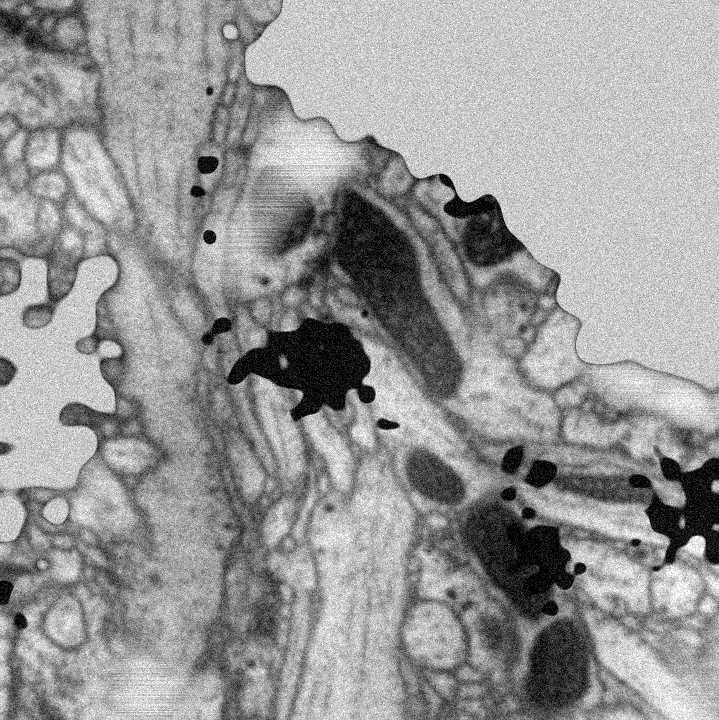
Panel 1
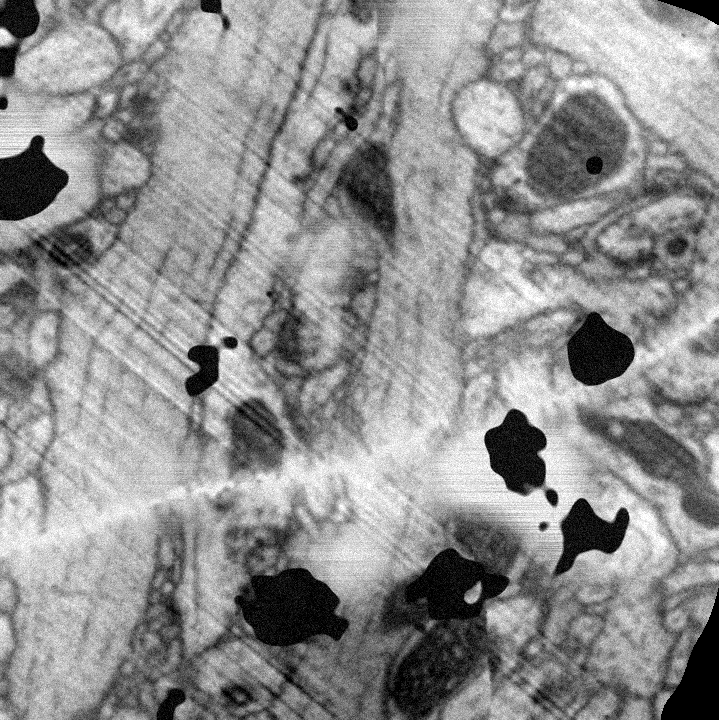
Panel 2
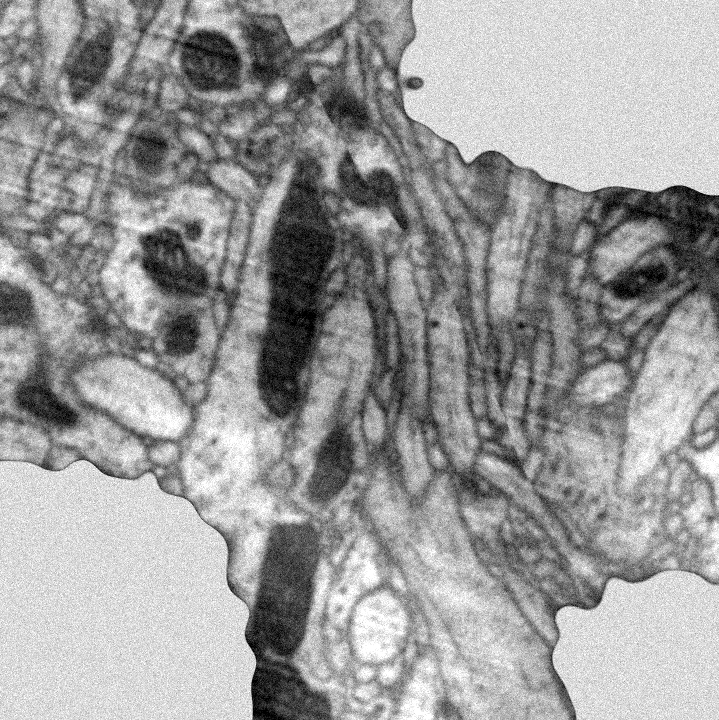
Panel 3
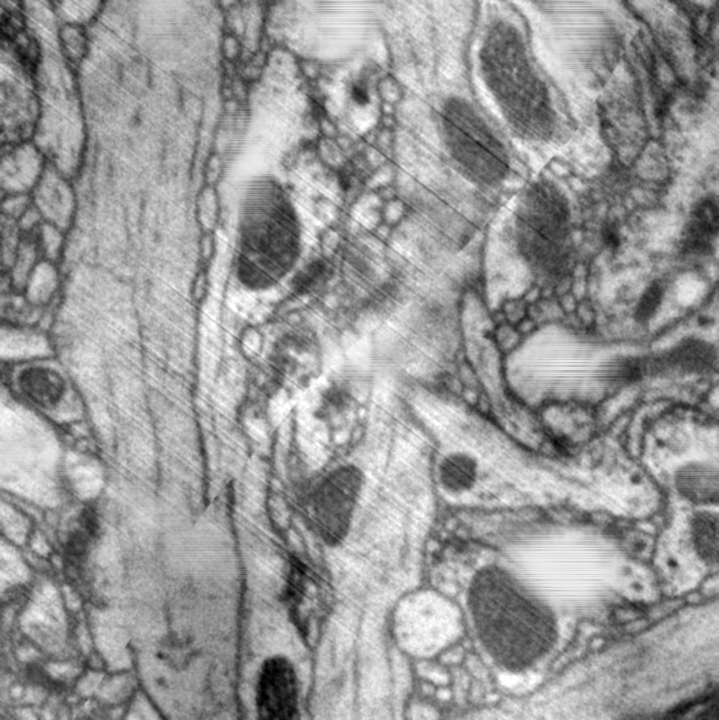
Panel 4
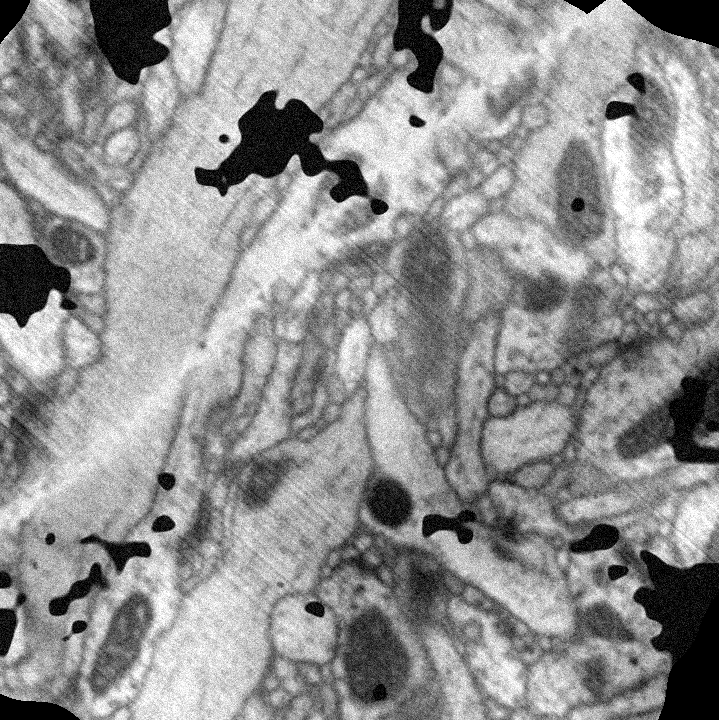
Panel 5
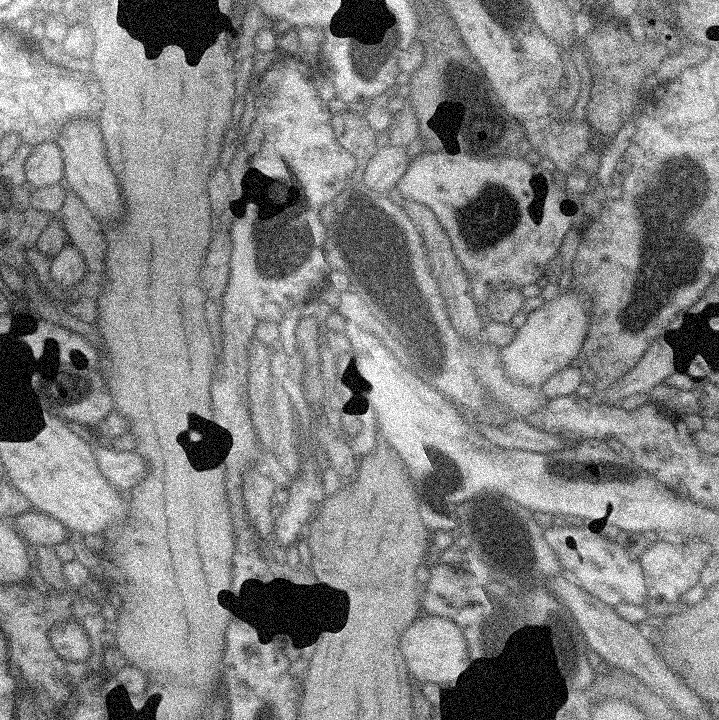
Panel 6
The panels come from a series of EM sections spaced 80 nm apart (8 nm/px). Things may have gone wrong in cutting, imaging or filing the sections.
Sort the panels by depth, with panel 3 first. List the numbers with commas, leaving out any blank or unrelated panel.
3, 1, 6, 5, 4, 2

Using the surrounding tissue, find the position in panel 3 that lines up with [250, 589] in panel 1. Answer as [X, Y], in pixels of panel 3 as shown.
[537, 515]

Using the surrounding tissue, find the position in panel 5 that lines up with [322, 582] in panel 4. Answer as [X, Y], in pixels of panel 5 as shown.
[221, 543]

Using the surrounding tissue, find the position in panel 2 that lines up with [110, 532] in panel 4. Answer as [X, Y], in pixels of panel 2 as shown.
[176, 126]

